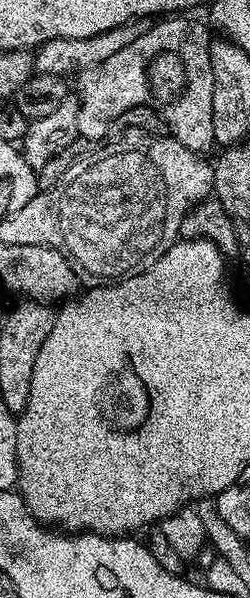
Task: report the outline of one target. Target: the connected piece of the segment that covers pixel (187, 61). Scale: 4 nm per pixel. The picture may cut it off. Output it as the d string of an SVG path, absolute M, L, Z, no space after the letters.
M168 16L157 21L134 44L126 44L103 66L94 70L85 70L79 75L80 91L78 97L78 132L80 138L109 137L108 129L115 118L123 116L127 110L139 111L142 106L150 106L160 115L163 125L169 126L171 137L179 138L182 145L190 148L195 154L203 155L204 150L216 146L214 140L214 68L210 68L212 42L208 38L209 27L203 21L191 22L188 16Z

